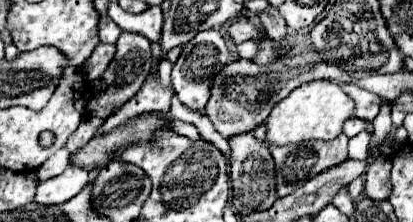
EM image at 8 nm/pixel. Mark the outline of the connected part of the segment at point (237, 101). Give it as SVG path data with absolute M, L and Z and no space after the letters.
M301 35L301 53L289 53L285 59L277 59L269 65L257 65L253 61L245 61L245 85L223 85L225 81L215 77L211 87L211 99L207 103L207 117L211 119L217 133L221 133L225 139L233 137L235 133L251 131L257 123L263 123L267 119L267 113L271 107L287 97L295 87L309 83L311 79L337 79L337 81L351 81L351 77L339 67L327 65L317 51L313 49L307 35Z

